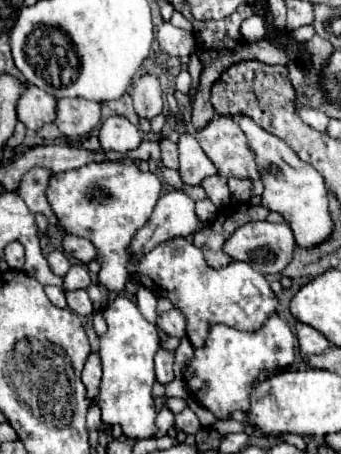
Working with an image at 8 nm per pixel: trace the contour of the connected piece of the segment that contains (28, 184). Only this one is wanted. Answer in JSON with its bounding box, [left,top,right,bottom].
[17,167,59,227]

